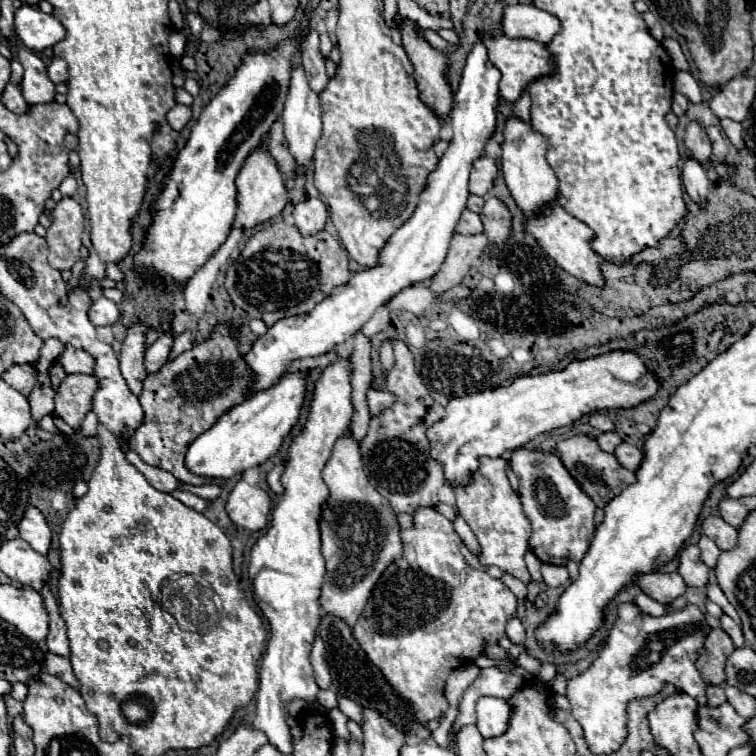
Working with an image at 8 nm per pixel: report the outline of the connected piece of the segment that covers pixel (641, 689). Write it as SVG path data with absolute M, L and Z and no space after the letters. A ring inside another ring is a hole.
M632 603L618 605L618 619L614 621L614 625L610 629L610 639L606 641L606 647L600 651L600 655L588 667L586 673L568 681L566 697L572 703L572 715L582 725L588 749L592 753L608 755L608 753L616 751L620 747L620 743L626 739L626 705L628 705L628 701L634 697L654 695L662 689L664 683L676 685L680 691L694 697L700 705L706 705L706 695L704 695L706 683L700 677L700 671L696 669L696 657L698 657L700 647L704 645L704 637L708 631L710 631L710 625L706 623L706 617L694 605L686 605L682 611L662 615L662 617L646 617Z

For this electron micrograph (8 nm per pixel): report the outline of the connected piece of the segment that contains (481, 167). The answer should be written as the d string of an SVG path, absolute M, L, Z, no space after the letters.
M476 159L470 171L470 193L484 197L492 191L492 183L496 177L496 163L492 159Z

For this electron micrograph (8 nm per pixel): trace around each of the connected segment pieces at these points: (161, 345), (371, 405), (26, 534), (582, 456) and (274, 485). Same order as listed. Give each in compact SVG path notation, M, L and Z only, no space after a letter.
M164 333L162 337L156 339L156 343L146 351L144 355L144 367L146 367L146 373L152 375L156 371L160 371L160 367L166 363L166 357L170 353L170 347L172 347L172 337L168 333Z
M368 389L366 393L366 401L368 401L368 409L370 409L370 415L376 417L380 415L386 407L390 407L394 403L394 395L390 395L388 391L374 391L374 389Z
M28 507L28 511L24 513L22 521L20 521L20 537L38 553L46 555L52 535L50 535L50 527L44 519L44 515L36 509L36 507Z
M574 435L574 437L566 439L566 441L560 441L560 443L558 443L558 455L560 455L562 463L566 465L566 469L568 469L568 471L574 475L574 479L580 483L580 487L582 487L582 489L592 497L592 501L596 503L596 517L594 517L596 525L602 523L604 505L606 505L614 495L618 495L618 493L622 491L622 487L628 487L630 483L636 481L636 477L634 477L632 471L624 469L624 467L616 461L614 455L604 453L604 451L596 445L596 441L594 441L592 437L588 437L588 435Z
M278 465L278 467L272 467L272 471L268 473L268 485L270 485L270 489L276 493L276 495L280 495L284 489L282 489L282 485L280 485L280 475L282 475L282 471L284 471L284 467L282 465Z

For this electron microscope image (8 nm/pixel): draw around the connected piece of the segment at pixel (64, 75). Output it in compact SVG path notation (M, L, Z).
M52 57L48 65L48 77L52 83L66 83L68 79L68 65L60 57Z

